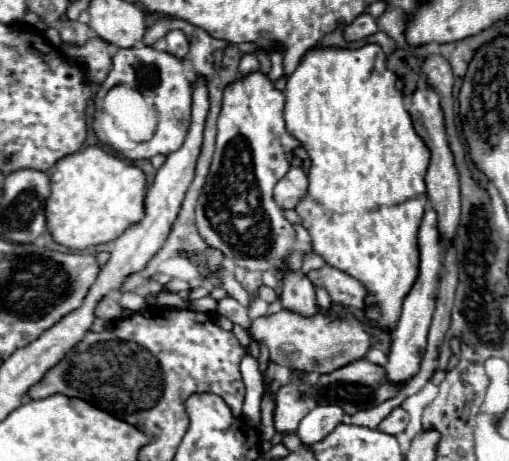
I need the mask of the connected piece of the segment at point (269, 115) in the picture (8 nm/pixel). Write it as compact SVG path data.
M261 72L239 78L237 82L227 86L223 96L223 108L219 114L219 124L217 124L219 132L217 132L217 148L215 148L213 164L195 210L199 234L205 238L205 242L221 250L231 262L235 262L245 270L265 272L283 266L283 258L293 250L295 244L293 226L291 222L285 220L283 210L273 200L275 182L279 182L279 178L287 174L287 170L291 168L289 160L293 158L293 150L301 146L285 130L283 106L285 106L285 94L281 90L275 90L273 82Z

